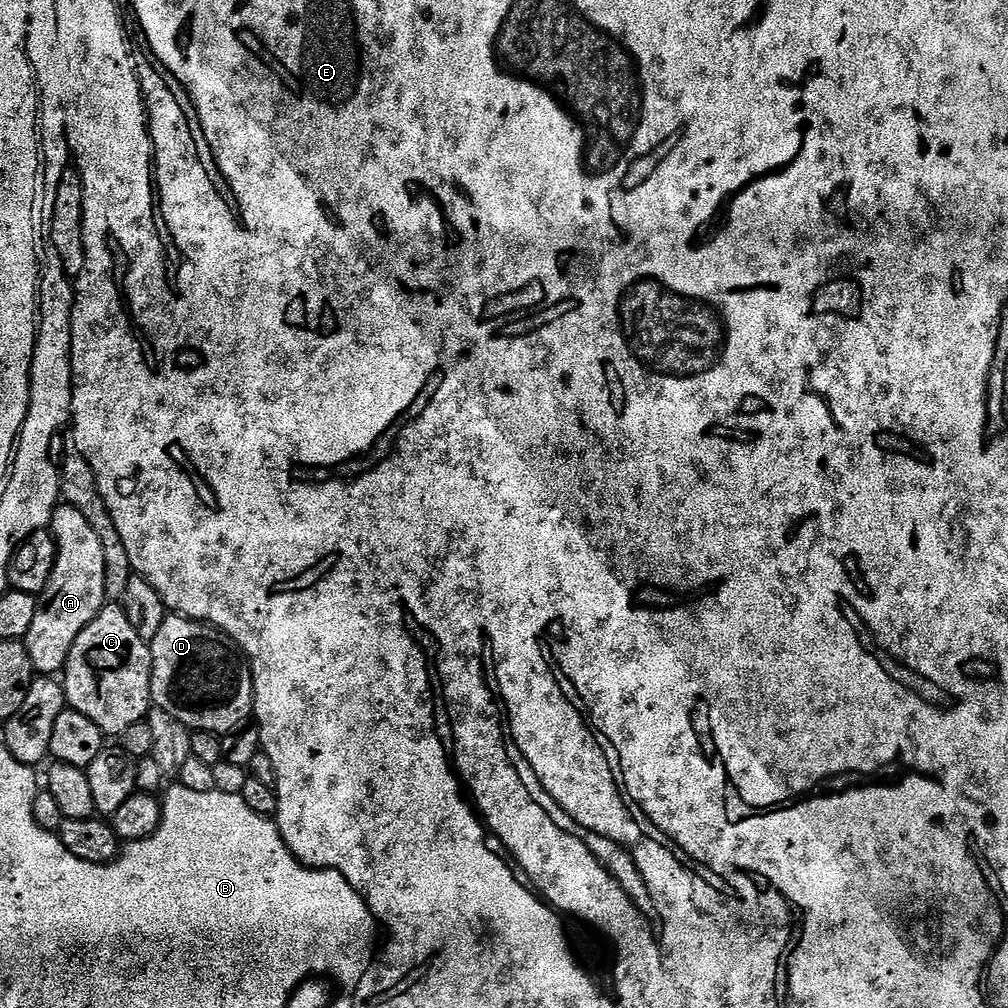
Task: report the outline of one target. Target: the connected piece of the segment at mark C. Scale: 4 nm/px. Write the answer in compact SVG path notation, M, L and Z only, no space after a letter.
M105 603L94 622L74 638L62 683L67 707L86 714L109 737L120 737L147 717L153 707L152 650L149 641L138 638L138 630L130 626L119 603Z

